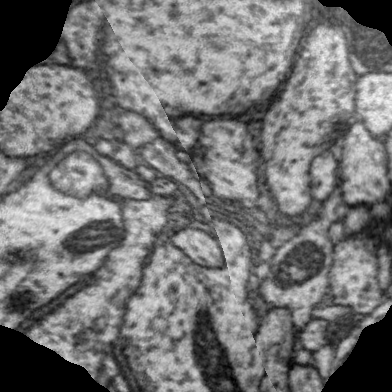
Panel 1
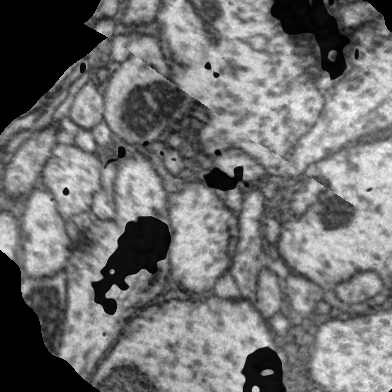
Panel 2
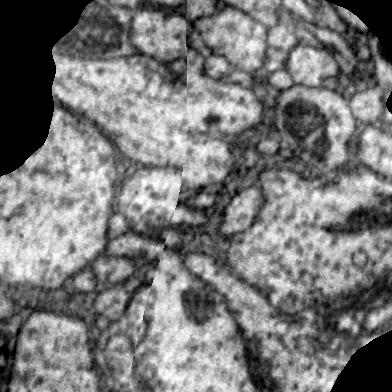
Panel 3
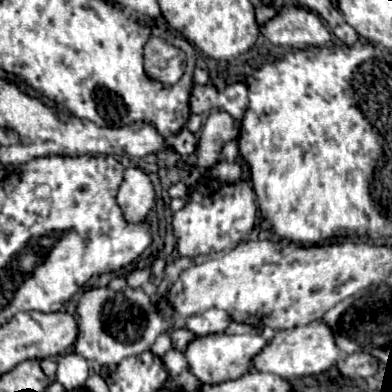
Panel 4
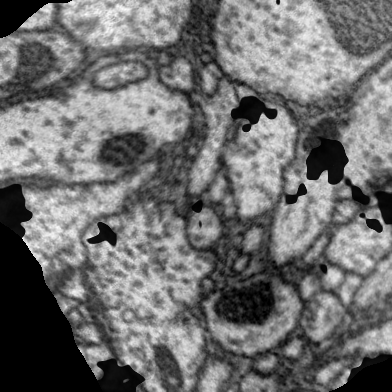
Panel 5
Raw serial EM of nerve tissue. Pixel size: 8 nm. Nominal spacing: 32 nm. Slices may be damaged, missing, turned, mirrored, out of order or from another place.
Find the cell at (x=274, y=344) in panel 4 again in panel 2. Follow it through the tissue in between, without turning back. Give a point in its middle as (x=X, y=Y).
(x=47, y=242)

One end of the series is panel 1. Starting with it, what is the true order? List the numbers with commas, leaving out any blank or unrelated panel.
1, 4, 3, 2, 5

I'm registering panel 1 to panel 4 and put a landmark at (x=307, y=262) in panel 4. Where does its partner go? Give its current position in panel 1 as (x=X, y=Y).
(x=301, y=79)

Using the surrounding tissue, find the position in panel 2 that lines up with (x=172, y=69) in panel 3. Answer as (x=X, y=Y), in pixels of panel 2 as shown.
(x=76, y=240)

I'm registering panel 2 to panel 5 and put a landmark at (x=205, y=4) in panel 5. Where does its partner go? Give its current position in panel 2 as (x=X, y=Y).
(x=294, y=380)

